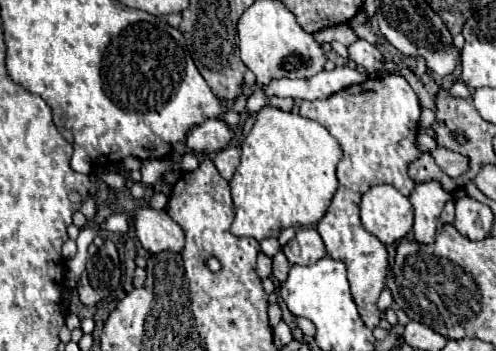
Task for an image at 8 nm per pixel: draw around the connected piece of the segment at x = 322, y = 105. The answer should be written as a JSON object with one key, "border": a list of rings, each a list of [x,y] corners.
{"border":[[[389,74],[385,78],[349,86],[325,100],[303,100],[299,106],[299,114],[325,126],[331,136],[341,144],[343,158],[337,164],[339,188],[325,216],[317,222],[317,232],[325,240],[327,254],[347,264],[351,296],[357,304],[363,324],[373,330],[375,326],[379,326],[381,320],[381,312],[377,310],[377,298],[385,288],[389,260],[385,246],[361,226],[357,206],[361,194],[375,184],[393,184],[403,195],[411,194],[415,182],[407,176],[407,164],[421,154],[415,144],[417,122],[421,114],[419,98],[403,76]]]}

